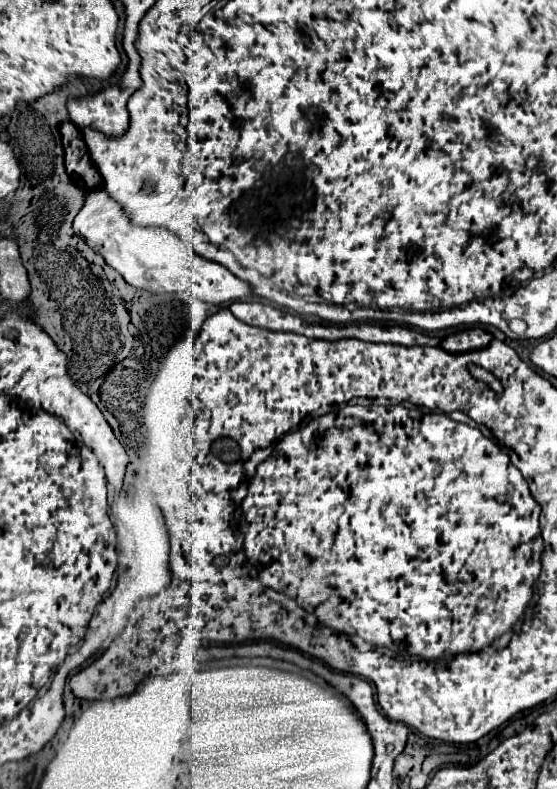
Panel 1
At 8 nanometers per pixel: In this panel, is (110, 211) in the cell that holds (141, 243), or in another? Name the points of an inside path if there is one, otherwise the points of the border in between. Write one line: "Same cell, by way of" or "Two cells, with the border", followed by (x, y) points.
Same cell, by way of (126, 228)

